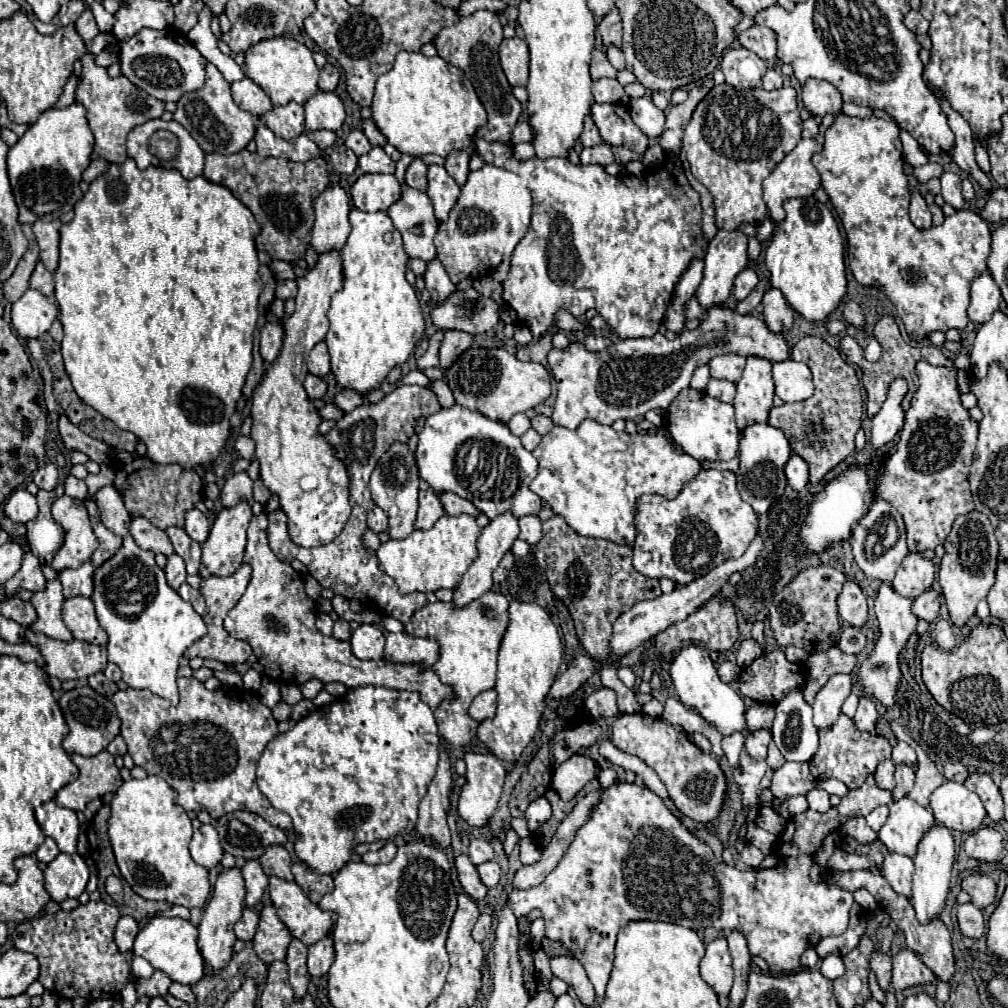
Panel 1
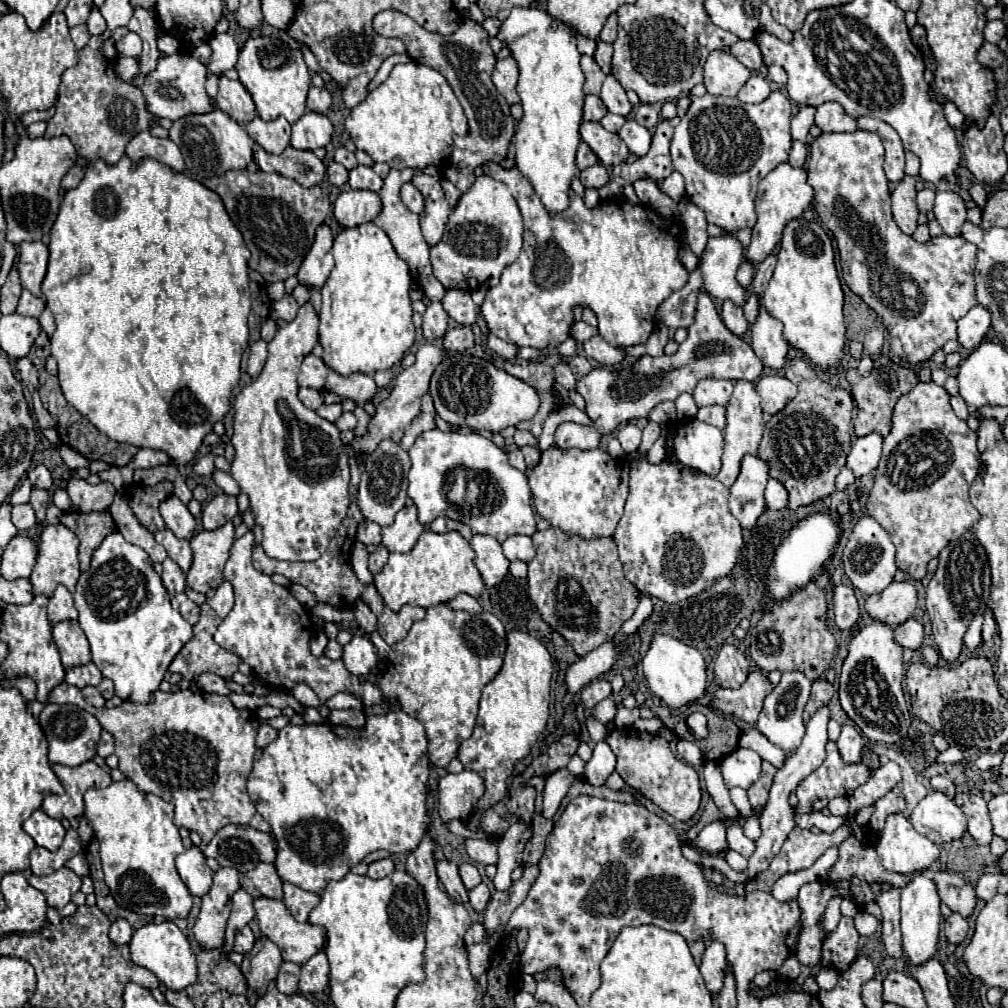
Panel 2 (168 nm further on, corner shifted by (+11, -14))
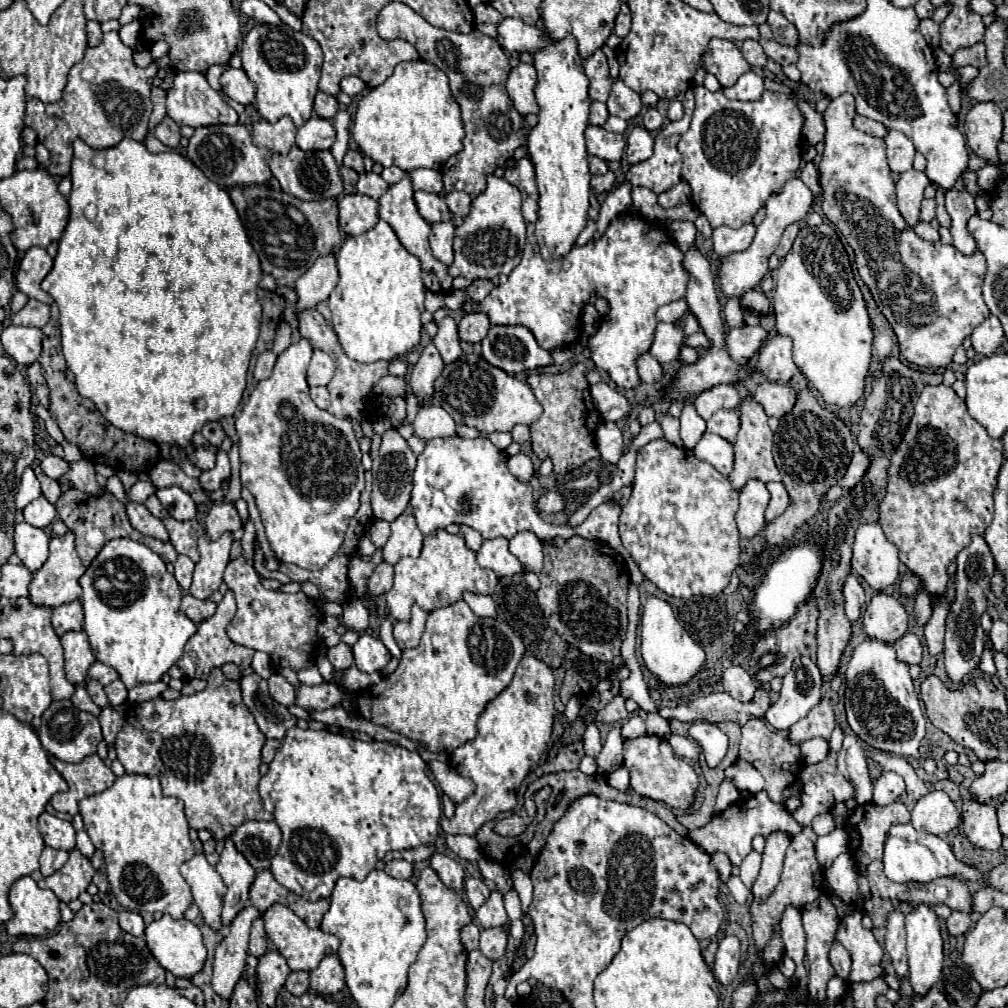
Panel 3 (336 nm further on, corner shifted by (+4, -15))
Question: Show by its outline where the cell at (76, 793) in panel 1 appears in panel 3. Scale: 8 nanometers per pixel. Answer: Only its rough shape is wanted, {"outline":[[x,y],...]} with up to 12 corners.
{"outline":[[96,753],[80,763],[50,763],[66,779],[66,793],[50,799],[60,813],[76,815],[78,801],[116,781]]}

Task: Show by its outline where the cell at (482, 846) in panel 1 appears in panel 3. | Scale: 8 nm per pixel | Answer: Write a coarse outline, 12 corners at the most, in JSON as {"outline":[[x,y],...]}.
{"outline":[[482,879],[464,881],[468,903],[474,911],[488,899],[490,889]]}

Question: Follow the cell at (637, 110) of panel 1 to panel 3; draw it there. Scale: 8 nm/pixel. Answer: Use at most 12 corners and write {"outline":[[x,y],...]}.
{"outline":[[644,127],[626,137],[630,165],[652,155],[654,139]]}

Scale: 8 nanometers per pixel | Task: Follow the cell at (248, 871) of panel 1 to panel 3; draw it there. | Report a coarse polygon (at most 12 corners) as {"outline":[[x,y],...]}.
{"outline":[[242,909],[216,947],[212,987],[230,999],[260,913]]}

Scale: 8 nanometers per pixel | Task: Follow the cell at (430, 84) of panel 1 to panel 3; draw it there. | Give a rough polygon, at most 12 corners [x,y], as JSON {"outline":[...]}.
{"outline":[[398,63],[360,99],[352,137],[382,167],[462,151],[448,77]]}

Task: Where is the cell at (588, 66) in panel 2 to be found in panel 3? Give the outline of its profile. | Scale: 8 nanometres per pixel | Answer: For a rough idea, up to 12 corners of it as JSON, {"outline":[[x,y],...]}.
{"outline":[[598,49],[584,61],[590,101],[606,103],[614,81]]}

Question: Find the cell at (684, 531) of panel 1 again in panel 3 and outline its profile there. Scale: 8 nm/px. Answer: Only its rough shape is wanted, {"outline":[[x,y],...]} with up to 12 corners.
{"outline":[[690,449],[638,451],[624,549],[666,595],[718,595],[738,491]]}

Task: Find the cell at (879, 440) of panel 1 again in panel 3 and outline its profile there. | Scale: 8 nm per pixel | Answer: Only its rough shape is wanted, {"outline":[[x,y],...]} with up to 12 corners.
{"outline":[[864,451],[852,455],[846,475],[838,485],[852,487],[864,477],[870,457]]}

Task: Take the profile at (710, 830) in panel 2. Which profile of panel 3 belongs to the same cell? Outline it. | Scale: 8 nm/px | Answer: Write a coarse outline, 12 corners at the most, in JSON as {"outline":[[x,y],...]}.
{"outline":[[766,791],[736,801],[690,839],[740,865],[756,835],[798,835],[782,803]]}

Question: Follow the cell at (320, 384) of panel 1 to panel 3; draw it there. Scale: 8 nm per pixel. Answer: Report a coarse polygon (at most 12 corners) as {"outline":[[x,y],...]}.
{"outline":[[310,387],[310,397],[320,409],[330,405],[326,387]]}

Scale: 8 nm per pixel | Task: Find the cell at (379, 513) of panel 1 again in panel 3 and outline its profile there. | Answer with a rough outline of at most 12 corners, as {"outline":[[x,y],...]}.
{"outline":[[374,521],[370,537],[376,547],[384,547],[390,537],[388,521]]}

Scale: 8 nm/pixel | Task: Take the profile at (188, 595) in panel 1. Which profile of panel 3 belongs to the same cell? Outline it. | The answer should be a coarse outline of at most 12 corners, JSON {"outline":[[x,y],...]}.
{"outline":[[186,593],[182,611],[190,621],[200,621],[214,615],[216,603],[200,601]]}

